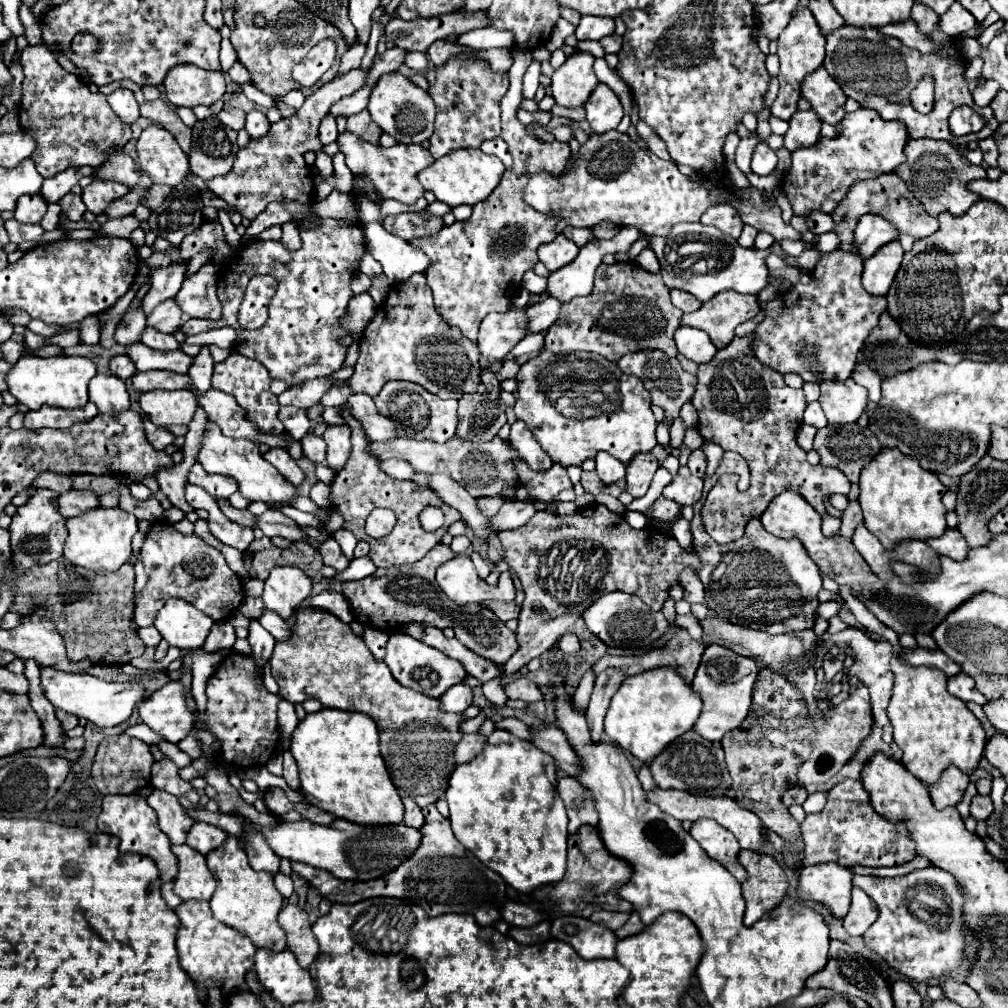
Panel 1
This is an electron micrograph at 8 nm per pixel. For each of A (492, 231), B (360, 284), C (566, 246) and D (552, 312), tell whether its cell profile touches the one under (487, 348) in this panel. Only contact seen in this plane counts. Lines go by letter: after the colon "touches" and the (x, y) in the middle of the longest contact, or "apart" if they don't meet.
A: touches (485, 317)
B: apart
C: apart
D: touches (528, 320)

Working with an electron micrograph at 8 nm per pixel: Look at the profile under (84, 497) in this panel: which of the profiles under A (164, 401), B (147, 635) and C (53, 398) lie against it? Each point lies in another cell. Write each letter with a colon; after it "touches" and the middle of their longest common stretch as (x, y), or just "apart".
A: apart
B: apart
C: apart

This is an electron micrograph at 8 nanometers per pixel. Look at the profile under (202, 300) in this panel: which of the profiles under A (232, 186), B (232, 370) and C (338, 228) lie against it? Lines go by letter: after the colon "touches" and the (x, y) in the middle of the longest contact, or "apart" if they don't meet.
A: apart
B: apart
C: touches (217, 298)

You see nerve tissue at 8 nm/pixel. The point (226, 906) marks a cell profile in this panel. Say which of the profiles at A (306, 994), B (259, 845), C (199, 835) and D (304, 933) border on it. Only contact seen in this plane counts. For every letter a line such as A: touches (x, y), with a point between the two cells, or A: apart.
A: touches (271, 949)
B: touches (252, 866)
C: touches (219, 845)
D: touches (281, 927)

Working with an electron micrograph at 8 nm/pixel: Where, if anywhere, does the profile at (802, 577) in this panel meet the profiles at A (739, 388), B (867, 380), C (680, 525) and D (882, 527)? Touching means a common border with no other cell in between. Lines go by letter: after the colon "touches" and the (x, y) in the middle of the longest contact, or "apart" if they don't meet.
A: touches (713, 538)
B: apart
C: touches (692, 535)
D: apart

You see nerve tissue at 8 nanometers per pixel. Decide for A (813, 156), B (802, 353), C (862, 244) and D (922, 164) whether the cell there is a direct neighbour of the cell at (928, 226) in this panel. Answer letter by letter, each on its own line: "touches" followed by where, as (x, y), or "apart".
A: touches (856, 182)
B: touches (849, 250)
C: touches (879, 216)
D: touches (915, 195)

